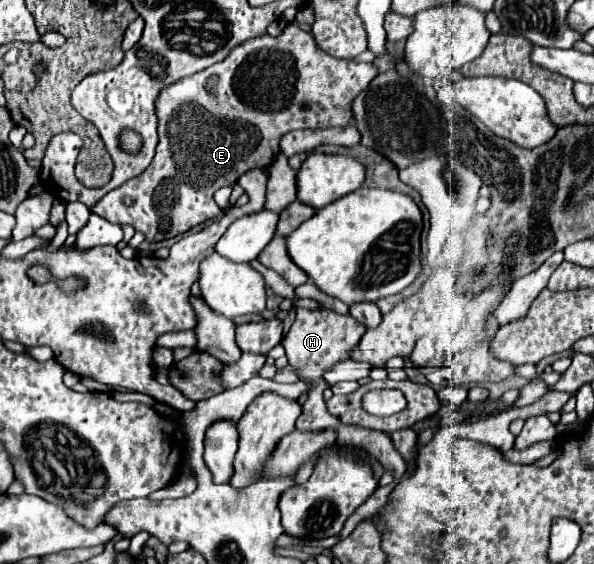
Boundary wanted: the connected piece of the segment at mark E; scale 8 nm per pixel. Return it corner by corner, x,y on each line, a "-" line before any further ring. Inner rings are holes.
289,23
277,37
261,35
257,39
249,39
249,43
233,47
221,63
191,75
193,79
183,79
179,85
169,85
160,92
155,103
159,142
151,165
141,175
109,191
91,211
111,223
131,225
135,231
141,231
147,241
171,239
203,221
215,219
221,209
217,207
213,193
223,185
231,185
243,173
255,169
243,165
271,165
279,155
281,135
289,131
341,127
351,123
351,101
375,75
377,69
373,63
355,63
327,55
315,45
313,35
301,31
295,23
-
303,103
311,103
311,111
303,111

